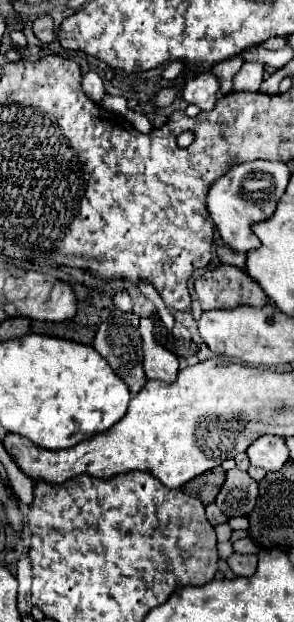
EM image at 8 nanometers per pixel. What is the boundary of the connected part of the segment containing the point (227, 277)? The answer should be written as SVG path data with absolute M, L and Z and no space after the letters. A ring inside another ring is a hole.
M218 265L194 281L202 309L230 309L236 305L266 305L264 289L244 271L232 265Z

